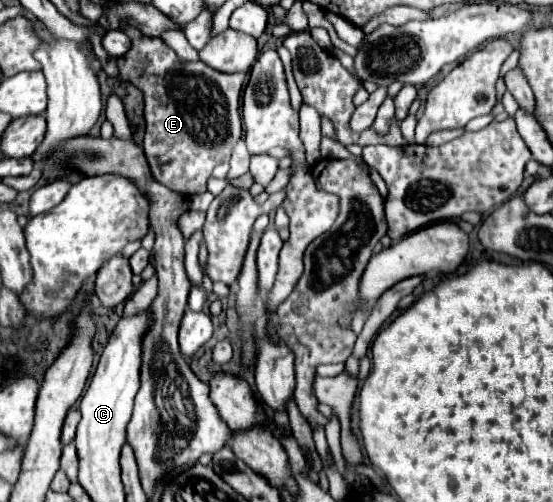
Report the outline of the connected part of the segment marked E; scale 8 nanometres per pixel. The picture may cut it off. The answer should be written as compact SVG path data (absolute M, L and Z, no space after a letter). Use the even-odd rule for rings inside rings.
M125 27L125 33L133 39L133 45L121 63L121 79L135 83L145 93L145 157L157 183L173 189L183 197L191 197L207 191L207 179L219 161L229 161L233 145L241 137L239 99L245 85L245 73L225 75L205 63L183 63L173 49L169 49L159 37L143 37L137 29Z

